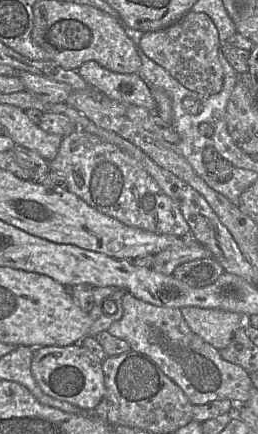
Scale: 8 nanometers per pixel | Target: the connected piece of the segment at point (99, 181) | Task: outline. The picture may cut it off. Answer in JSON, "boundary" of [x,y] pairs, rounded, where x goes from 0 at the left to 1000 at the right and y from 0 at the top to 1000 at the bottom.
{"boundary":[[[295,297],[244,318],[221,359],[190,373],[194,392],[260,415],[260,435],[326,461],[372,484],[453,505],[484,518],[609,539],[709,546],[736,535],[736,521],[709,500],[690,470],[636,447],[609,419],[566,396],[547,378],[446,334],[384,316]]]}

